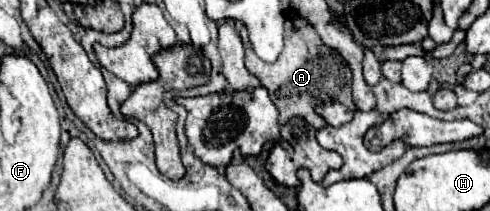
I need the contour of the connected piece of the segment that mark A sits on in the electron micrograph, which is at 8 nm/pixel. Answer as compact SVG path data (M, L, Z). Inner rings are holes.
M290 16L286 20L286 44L282 54L276 62L264 62L260 60L254 50L250 48L250 42L246 38L246 28L240 30L242 44L246 48L246 68L262 82L262 86L268 90L274 106L280 112L280 124L286 124L290 118L300 116L306 122L310 122L316 130L324 126L322 116L314 112L316 104L328 104L328 102L340 102L346 108L354 110L352 102L352 72L348 64L330 48L326 48L320 40L320 36L314 32L308 20L302 20L300 16Z

